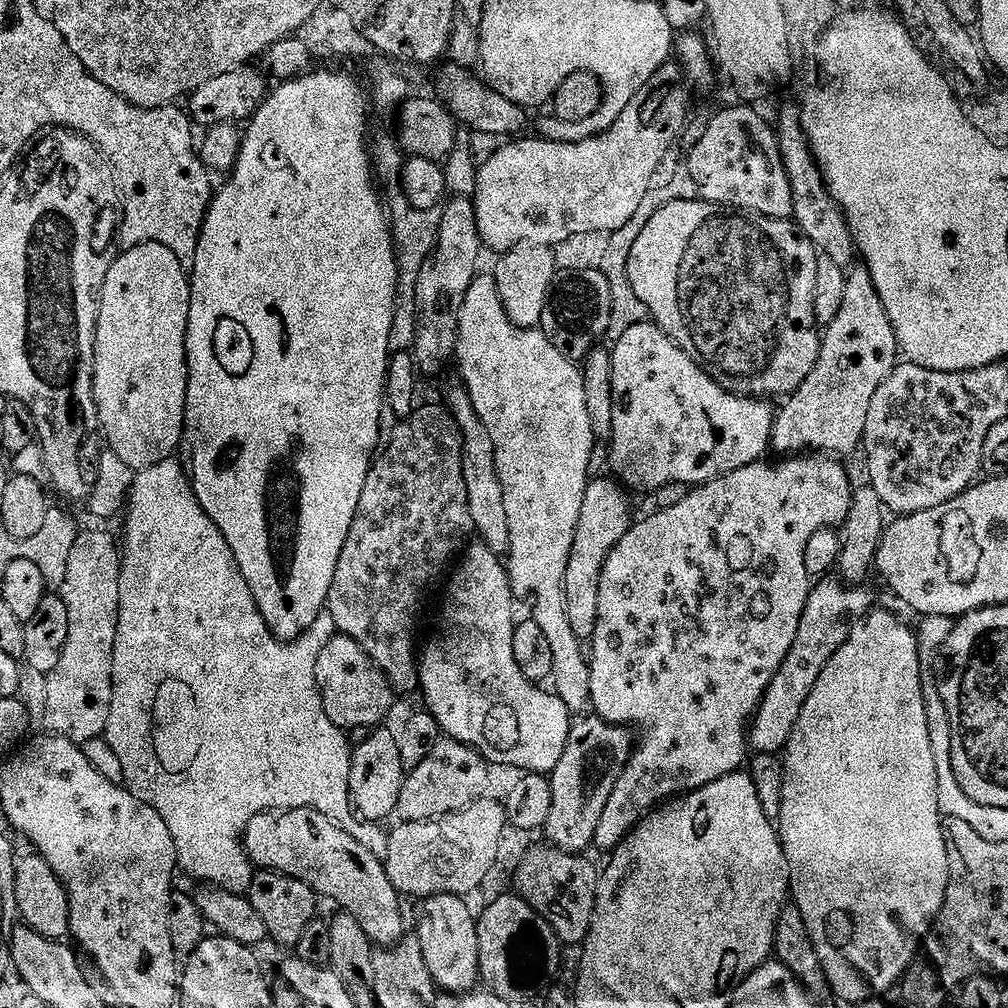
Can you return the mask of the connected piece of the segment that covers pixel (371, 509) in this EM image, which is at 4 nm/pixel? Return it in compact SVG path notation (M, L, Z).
M443 403L428 404L425 408L423 405L417 407L414 414L410 414L395 426L397 428L393 430L392 437L389 440L387 437L382 451L375 457L372 469L368 471L366 486L362 486L362 498L358 498L358 510L354 514L354 522L350 526L350 534L346 538L346 546L342 546L342 558L338 558L338 570L334 570L334 582L330 582L330 594L328 595L326 610L334 618L334 626L337 633L354 638L354 642L358 642L358 646L362 646L362 650L366 650L369 658L384 671L384 676L392 684L393 689L397 693L403 694L403 692L412 691L415 693L418 688L416 623L420 620L420 611L424 608L424 599L427 598L428 591L432 588L432 583L440 575L443 577L453 567L457 557L463 553L466 545L473 539L474 529L472 527L472 519L470 518L470 498L466 498L466 478L462 474L462 458L464 457L462 434L458 430L451 412L448 411Z

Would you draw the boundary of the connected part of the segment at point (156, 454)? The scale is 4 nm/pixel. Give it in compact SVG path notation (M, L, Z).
M158 242L139 244L123 249L113 259L106 274L106 282L100 291L100 313L96 315L96 361L94 362L94 402L100 419L100 431L107 447L134 473L152 466L158 466L163 460L171 460L177 455L176 447L181 447L184 439L184 411L186 410L186 390L188 389L188 355L186 354L186 334L190 322L190 294L192 286L190 276L182 262L166 246Z

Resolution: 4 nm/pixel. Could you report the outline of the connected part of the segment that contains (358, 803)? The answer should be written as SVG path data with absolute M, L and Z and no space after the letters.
M384 730L373 731L366 742L355 745L350 766L350 794L353 809L360 819L373 822L384 822L388 815L396 812L398 794L402 794L406 775L397 733L380 731Z

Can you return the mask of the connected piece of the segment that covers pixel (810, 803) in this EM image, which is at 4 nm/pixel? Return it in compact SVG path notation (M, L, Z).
M873 611L868 622L868 636L849 635L848 641L836 651L834 658L826 662L814 690L810 690L810 698L806 698L802 706L802 714L798 714L798 722L782 756L784 789L778 821L780 841L784 847L786 862L790 866L791 903L802 910L806 930L810 930L814 950L818 950L822 970L826 970L831 995L852 1006L858 1006L863 1000L883 997L883 992L890 991L895 984L897 987L903 981L909 966L921 951L924 937L932 929L932 921L942 910L950 882L950 862L938 806L938 770L934 766L934 750L930 750L930 730L926 726L916 634L911 627L908 629L898 617L891 616L888 612Z

